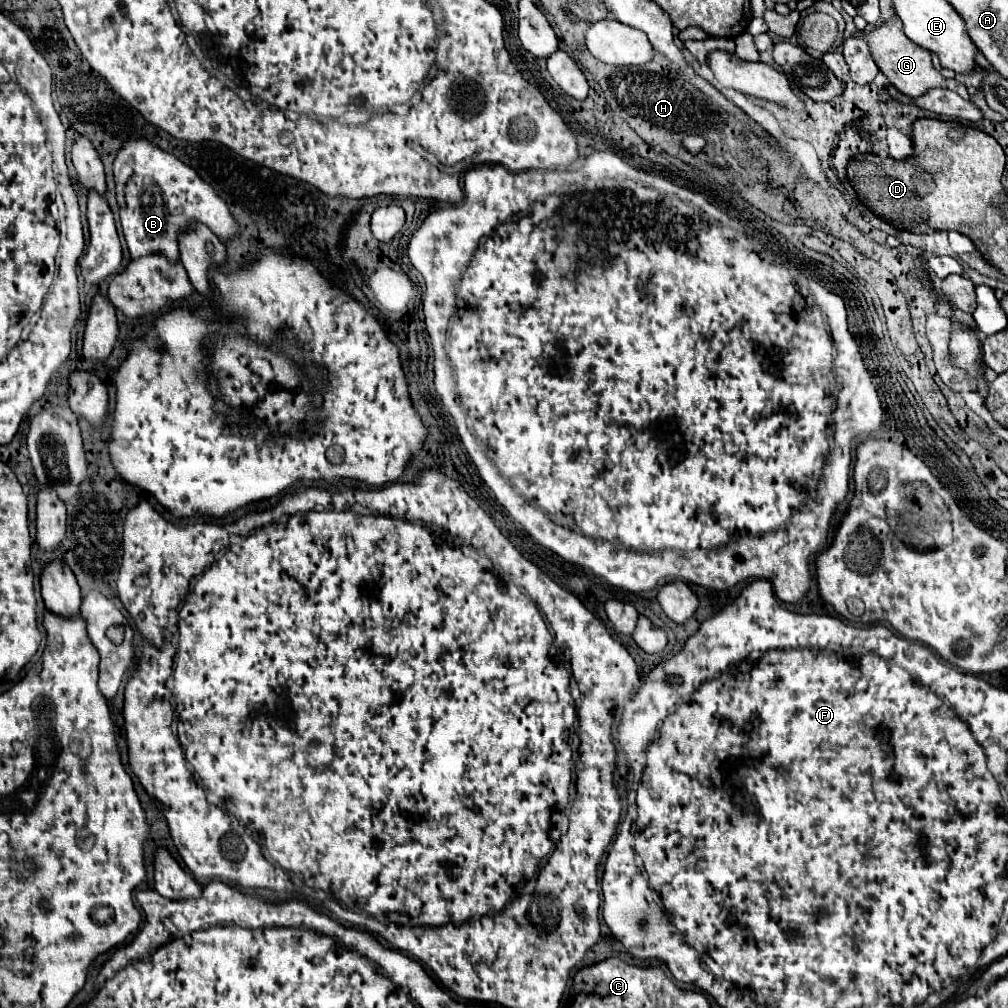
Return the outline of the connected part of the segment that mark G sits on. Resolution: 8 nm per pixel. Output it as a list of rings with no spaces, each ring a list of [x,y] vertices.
[[[894,15],[890,21],[882,23],[878,29],[874,29],[872,33],[858,33],[858,37],[866,39],[870,49],[872,49],[872,55],[874,55],[874,61],[876,65],[880,67],[880,71],[890,79],[890,83],[906,97],[910,99],[918,99],[922,97],[928,89],[934,89],[934,87],[942,87],[942,89],[950,89],[954,93],[958,93],[960,97],[968,99],[968,91],[962,83],[958,83],[956,79],[946,79],[942,77],[942,73],[938,69],[934,69],[932,65],[932,59],[930,59],[930,51],[926,51],[924,47],[912,43],[904,31],[902,31],[902,23],[898,21],[898,17]]]

